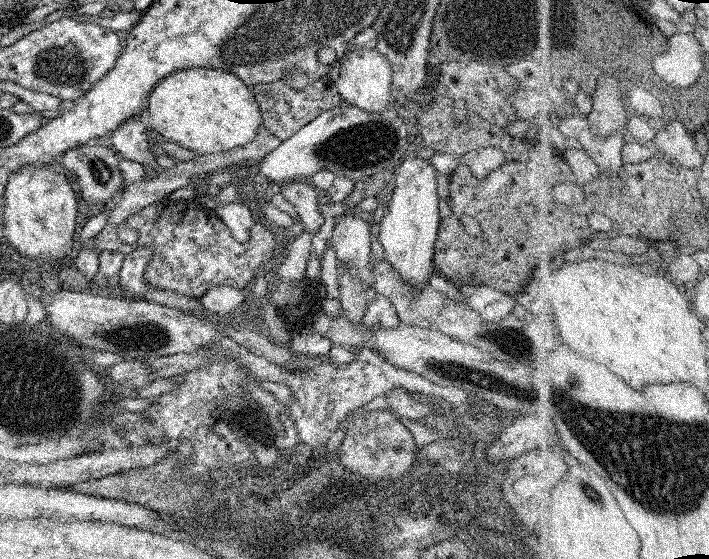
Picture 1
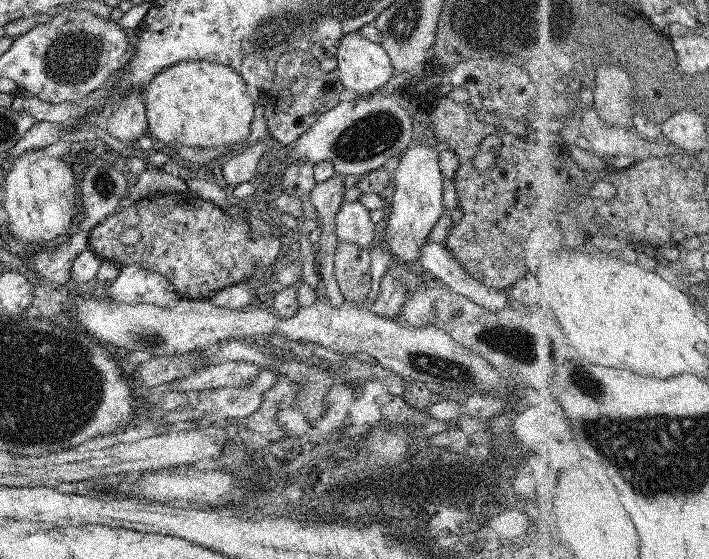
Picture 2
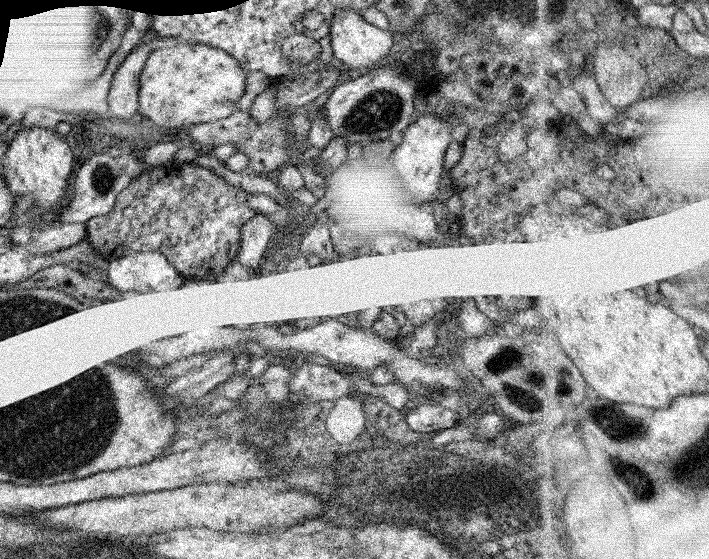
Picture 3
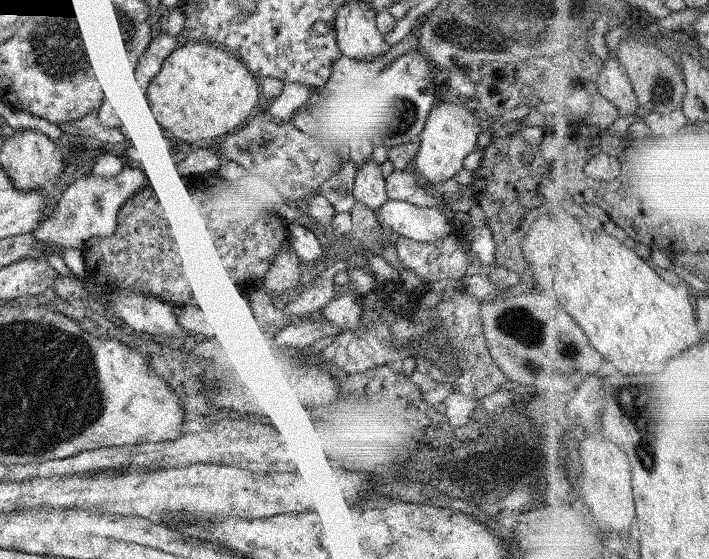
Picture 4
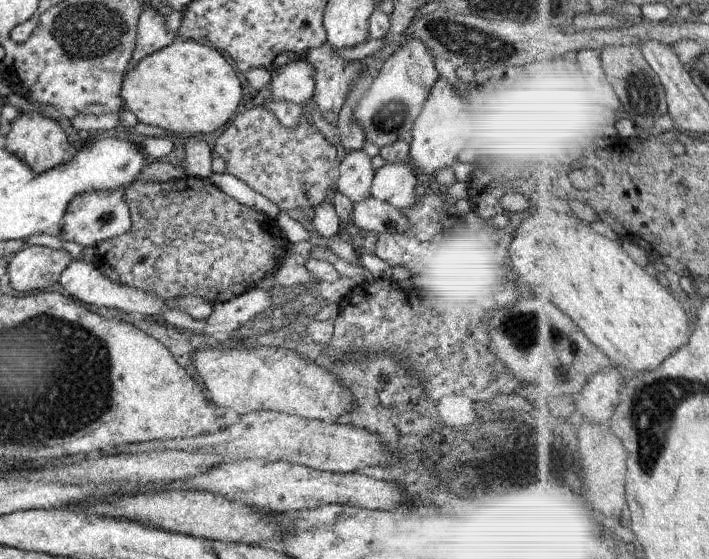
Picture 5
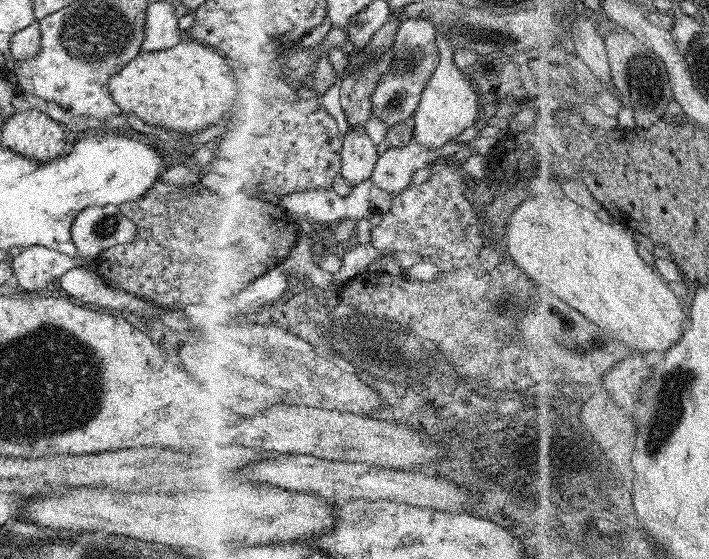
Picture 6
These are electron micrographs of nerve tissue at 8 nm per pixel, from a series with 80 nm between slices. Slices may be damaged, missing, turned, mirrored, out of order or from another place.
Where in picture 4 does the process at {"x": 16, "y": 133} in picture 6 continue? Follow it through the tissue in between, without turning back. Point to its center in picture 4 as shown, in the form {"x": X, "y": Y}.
{"x": 33, "y": 160}

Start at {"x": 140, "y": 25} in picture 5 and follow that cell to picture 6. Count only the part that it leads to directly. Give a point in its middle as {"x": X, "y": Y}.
{"x": 161, "y": 33}

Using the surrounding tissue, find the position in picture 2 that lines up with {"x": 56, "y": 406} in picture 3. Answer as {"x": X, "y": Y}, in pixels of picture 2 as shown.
{"x": 50, "y": 376}

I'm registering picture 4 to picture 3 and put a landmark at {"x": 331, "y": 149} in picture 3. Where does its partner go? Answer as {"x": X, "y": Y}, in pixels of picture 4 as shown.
{"x": 351, "y": 166}

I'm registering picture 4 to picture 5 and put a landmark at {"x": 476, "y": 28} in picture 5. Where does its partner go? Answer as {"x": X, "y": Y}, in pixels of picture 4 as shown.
{"x": 486, "y": 24}

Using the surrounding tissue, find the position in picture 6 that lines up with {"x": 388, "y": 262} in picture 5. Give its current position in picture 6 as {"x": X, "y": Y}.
{"x": 388, "y": 254}

